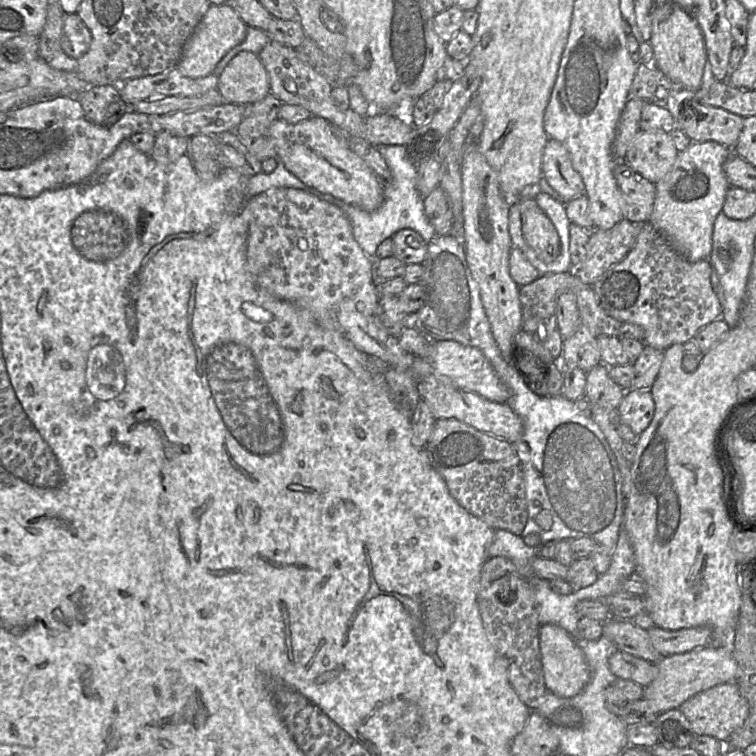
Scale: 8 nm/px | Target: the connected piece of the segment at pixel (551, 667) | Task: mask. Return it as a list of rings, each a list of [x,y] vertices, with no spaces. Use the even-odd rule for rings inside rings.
[[[544,624],[540,627],[539,640],[546,689],[562,698],[571,698],[579,694],[590,679],[590,671],[584,653],[577,645],[577,638],[558,625]]]

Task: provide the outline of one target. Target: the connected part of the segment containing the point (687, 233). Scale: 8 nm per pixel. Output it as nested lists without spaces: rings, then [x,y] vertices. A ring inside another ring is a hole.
[[[715,141],[692,142],[686,150],[678,153],[672,169],[654,184],[656,197],[649,222],[689,262],[709,260],[714,222],[722,211],[726,193],[730,187],[724,172],[724,164],[732,154],[733,150]]]

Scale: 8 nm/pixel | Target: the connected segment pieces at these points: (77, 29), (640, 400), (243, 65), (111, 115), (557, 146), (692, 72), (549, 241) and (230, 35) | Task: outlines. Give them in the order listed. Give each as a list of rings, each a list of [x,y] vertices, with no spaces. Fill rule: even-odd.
[[[77,13],[66,14],[61,36],[61,49],[65,54],[79,59],[88,51],[91,41],[91,32]]]
[[[650,389],[626,390],[617,410],[621,423],[628,425],[635,435],[640,435],[649,426],[655,412]]]
[[[240,52],[218,77],[217,88],[227,103],[248,106],[270,93],[268,73],[257,54]]]
[[[114,85],[90,86],[79,102],[85,117],[98,126],[111,126],[126,113],[126,103]]]
[[[549,138],[543,150],[542,174],[564,204],[585,195],[584,182],[573,168],[567,149],[553,138]]]
[[[667,2],[657,9],[649,44],[654,54],[652,66],[665,77],[688,91],[696,91],[701,87],[707,62],[705,42],[697,22],[686,10],[673,2]]]
[[[524,196],[517,202],[525,242],[540,260],[545,263],[553,262],[560,253],[560,238],[556,228],[533,197]]]
[[[212,4],[183,46],[177,67],[189,78],[202,78],[215,70],[224,55],[246,37],[247,25],[227,4]]]

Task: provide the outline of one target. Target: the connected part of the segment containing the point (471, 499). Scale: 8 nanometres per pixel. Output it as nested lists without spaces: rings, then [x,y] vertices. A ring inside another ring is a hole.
[[[454,418],[437,419],[426,445],[433,468],[444,479],[450,494],[468,512],[495,529],[521,535],[528,521],[525,481],[521,461],[512,443],[488,435]]]

